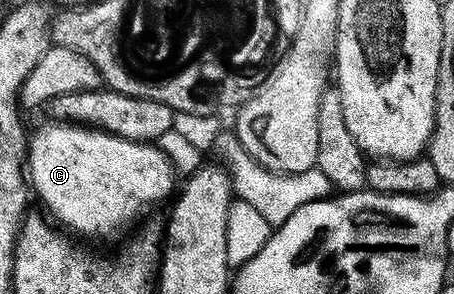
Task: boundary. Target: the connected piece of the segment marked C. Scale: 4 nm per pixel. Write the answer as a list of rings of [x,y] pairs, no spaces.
[[[50,124],[43,125],[35,134],[30,134],[25,173],[34,196],[36,193],[40,203],[48,209],[46,212],[50,220],[58,223],[64,230],[72,229],[83,237],[111,237],[114,233],[129,228],[150,205],[172,196],[177,174],[158,144],[130,141],[103,129],[82,124]]]

